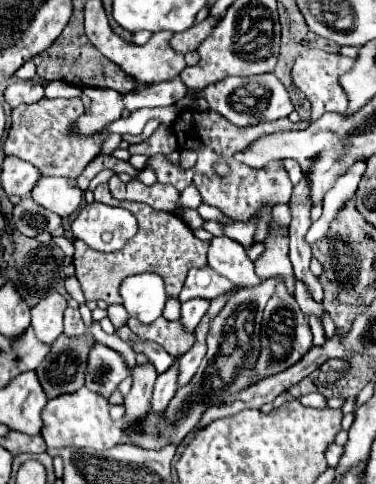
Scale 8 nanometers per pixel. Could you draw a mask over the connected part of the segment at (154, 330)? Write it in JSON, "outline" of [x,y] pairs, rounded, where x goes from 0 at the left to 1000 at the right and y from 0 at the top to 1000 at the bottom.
{"outline":[[[343,657],[338,669],[370,698],[428,711],[455,736],[481,736],[487,727],[497,727],[503,711],[513,711],[513,690],[497,690],[476,665],[418,657],[402,669],[375,669],[370,661]]]}

